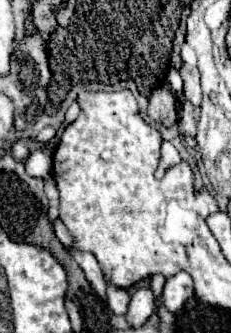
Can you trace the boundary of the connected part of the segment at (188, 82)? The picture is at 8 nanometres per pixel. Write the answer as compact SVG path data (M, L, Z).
M183 64L181 70L179 70L181 78L183 78L183 92L185 92L185 98L199 106L201 104L201 84L199 84L199 70L197 66L189 66L189 64Z

